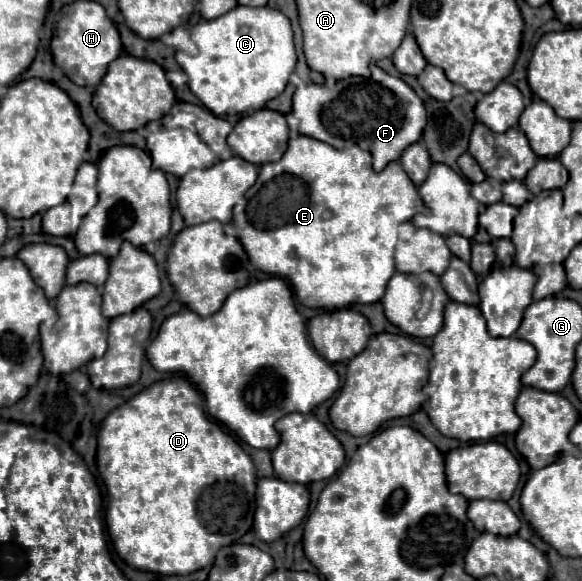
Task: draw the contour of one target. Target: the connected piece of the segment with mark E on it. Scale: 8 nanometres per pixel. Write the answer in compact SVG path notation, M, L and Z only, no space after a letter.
M297 135L293 139L289 139L289 147L285 151L285 155L281 157L281 161L275 163L265 163L259 167L259 177L255 181L253 187L247 189L245 197L241 203L237 203L233 207L233 225L237 231L237 239L241 241L243 249L257 271L281 277L285 281L289 281L289 285L293 287L293 293L297 295L299 303L311 309L343 309L347 305L355 305L355 303L377 303L381 301L381 297L385 295L385 285L389 283L389 277L393 277L395 273L395 261L393 261L393 251L395 251L395 243L397 243L397 227L405 221L411 221L415 213L425 213L425 203L421 201L417 187L413 185L413 181L409 181L407 173L401 169L401 163L391 161L383 171L373 171L371 167L371 155L369 151L359 149L357 145L351 149L335 149L329 143L317 141L313 137L307 135Z

